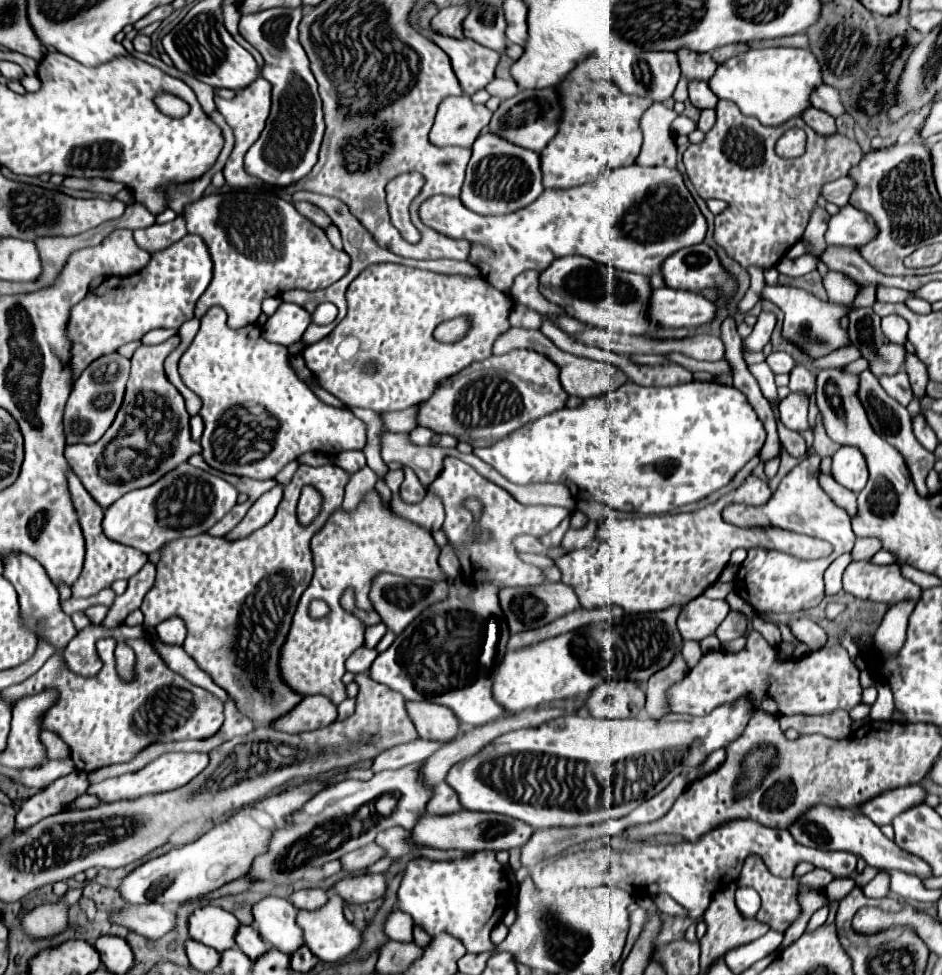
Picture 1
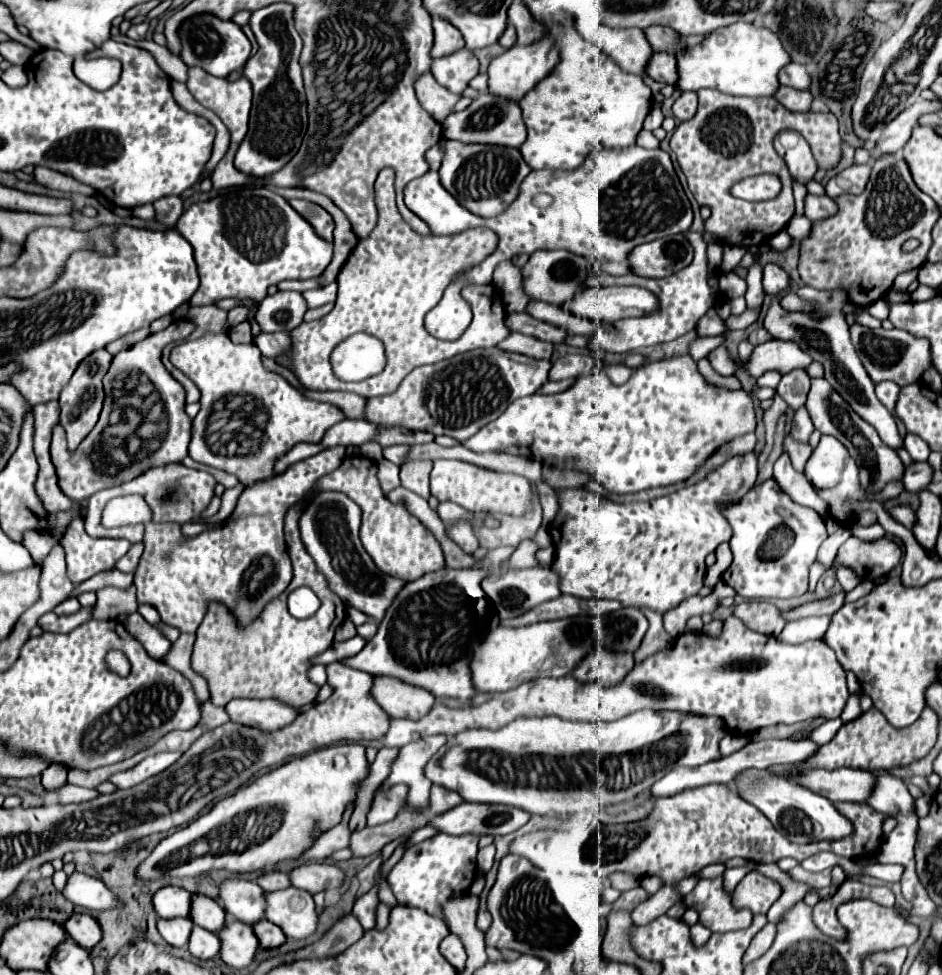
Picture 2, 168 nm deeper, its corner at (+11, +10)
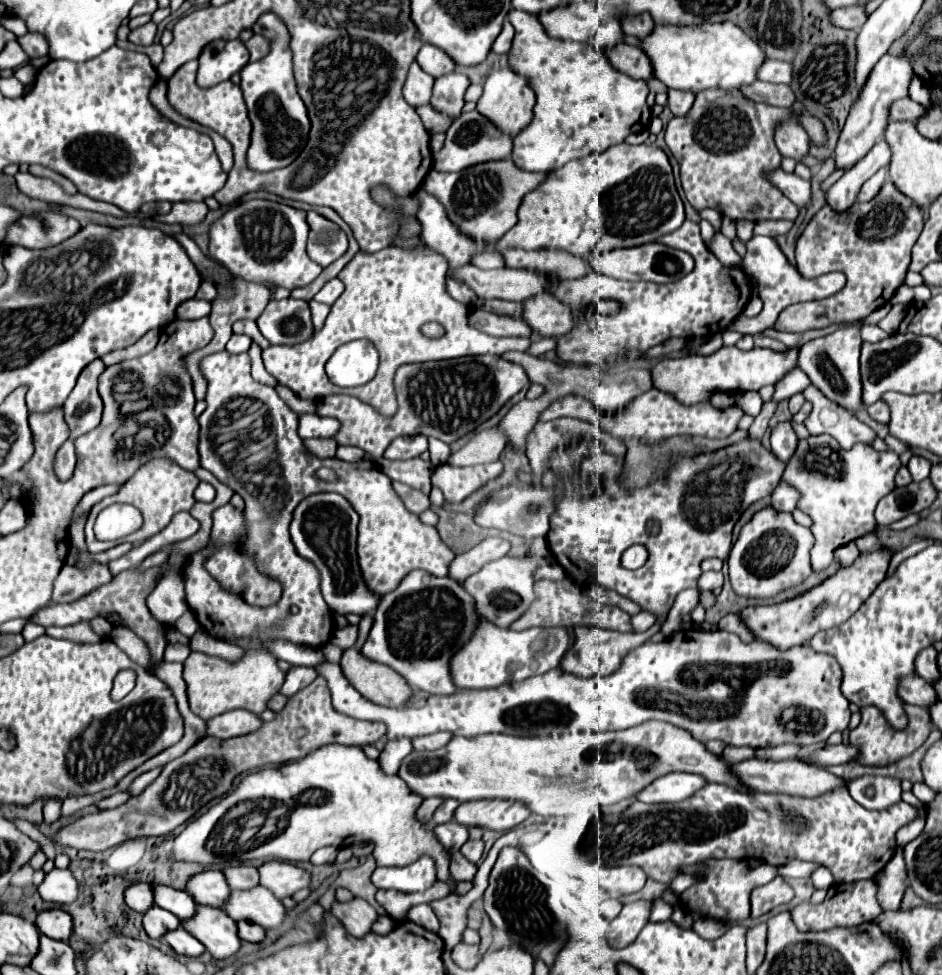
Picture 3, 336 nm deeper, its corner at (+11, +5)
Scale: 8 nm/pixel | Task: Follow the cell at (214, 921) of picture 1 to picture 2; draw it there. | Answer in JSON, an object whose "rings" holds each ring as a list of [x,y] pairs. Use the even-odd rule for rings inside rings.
{"rings":[[[162,887],[152,895],[152,905],[158,917],[162,919],[172,919],[172,917],[188,917],[188,909],[190,909],[190,895],[186,889],[182,887]]]}

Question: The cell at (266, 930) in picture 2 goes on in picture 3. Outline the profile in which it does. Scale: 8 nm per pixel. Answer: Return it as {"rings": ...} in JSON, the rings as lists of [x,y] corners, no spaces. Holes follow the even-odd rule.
{"rings":[[[240,920],[238,922],[238,936],[246,942],[260,944],[260,942],[264,942],[264,928],[260,928],[258,924],[252,924],[248,920]]]}

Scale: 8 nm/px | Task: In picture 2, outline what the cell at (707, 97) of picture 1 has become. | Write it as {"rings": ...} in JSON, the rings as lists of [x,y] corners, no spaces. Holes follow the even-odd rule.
{"rings":[[[652,53],[648,65],[646,65],[646,75],[652,77],[654,81],[674,85],[676,83],[676,63],[672,53]]]}

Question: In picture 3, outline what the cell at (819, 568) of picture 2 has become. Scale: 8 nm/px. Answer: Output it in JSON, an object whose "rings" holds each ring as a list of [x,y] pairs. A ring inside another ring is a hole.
{"rings":[[[828,434],[810,436],[798,442],[798,450],[786,464],[782,478],[800,490],[802,498],[798,508],[814,520],[812,534],[816,544],[810,552],[814,572],[822,572],[832,564],[832,552],[836,548],[876,530],[874,508],[888,492],[892,492],[892,488],[896,488],[894,476],[900,466],[902,462],[892,450],[876,452],[866,444],[844,450]]]}

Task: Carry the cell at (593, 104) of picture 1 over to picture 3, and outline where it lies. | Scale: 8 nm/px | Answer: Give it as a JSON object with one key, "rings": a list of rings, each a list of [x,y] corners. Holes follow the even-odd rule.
{"rings":[[[510,10],[508,20],[516,28],[508,64],[530,80],[536,94],[534,118],[514,136],[512,160],[518,168],[528,172],[558,170],[570,160],[622,144],[634,124],[650,122],[652,112],[646,104],[648,86],[644,80],[634,80],[612,68],[608,56],[590,44],[548,36],[538,16]]]}

